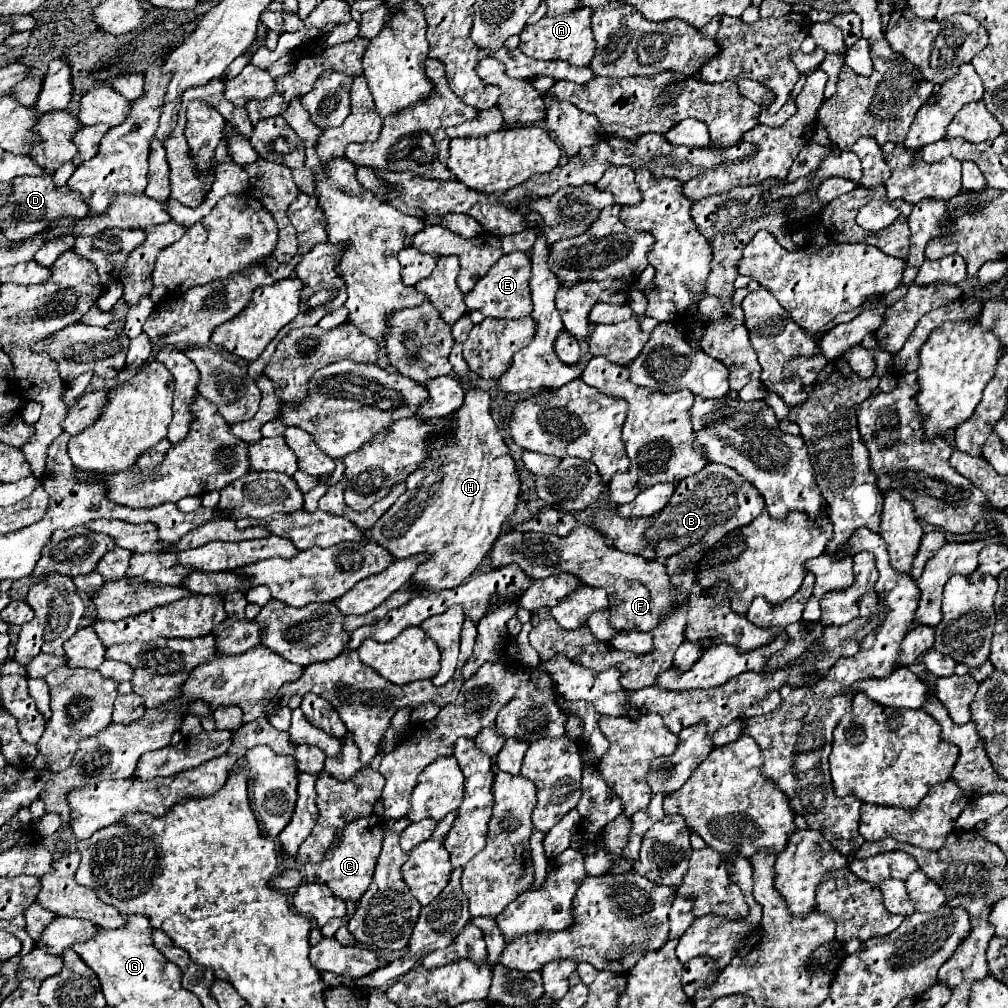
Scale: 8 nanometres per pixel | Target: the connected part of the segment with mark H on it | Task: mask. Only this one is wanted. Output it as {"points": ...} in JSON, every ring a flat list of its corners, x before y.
{"points":[[454,344,449,362,456,372,456,378,460,380,462,388,466,390,464,394,464,404,454,412,454,420,450,424,450,436,434,436,428,444,428,458,422,462,418,470,414,470,406,478,408,490,394,502,394,506,374,524,370,530,362,530,362,534,368,540,374,540,380,544,384,550,390,552,394,560,404,560,416,554,430,554,428,560,424,560,418,570,410,578,410,588,418,592,440,592,440,590,450,590,460,586,482,562,482,558,490,552,492,544,502,532,502,524,506,518,514,512,516,500,518,500,518,490,520,490,520,480,516,474,516,462,512,460,500,430,496,428,490,412,490,394,474,388,470,384,470,370,466,360,462,358,462,344]]}

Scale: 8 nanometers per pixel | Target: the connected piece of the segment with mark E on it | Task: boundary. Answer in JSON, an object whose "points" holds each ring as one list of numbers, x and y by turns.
{"points":[[514,252,502,256,502,260,498,260,498,264,494,264,494,268,490,268,490,272,482,280,478,280,478,284,464,296,466,310,468,312,480,310,484,316,492,316,492,318,528,316,532,312,532,298,528,288,530,276,532,276,532,264,526,254]]}

